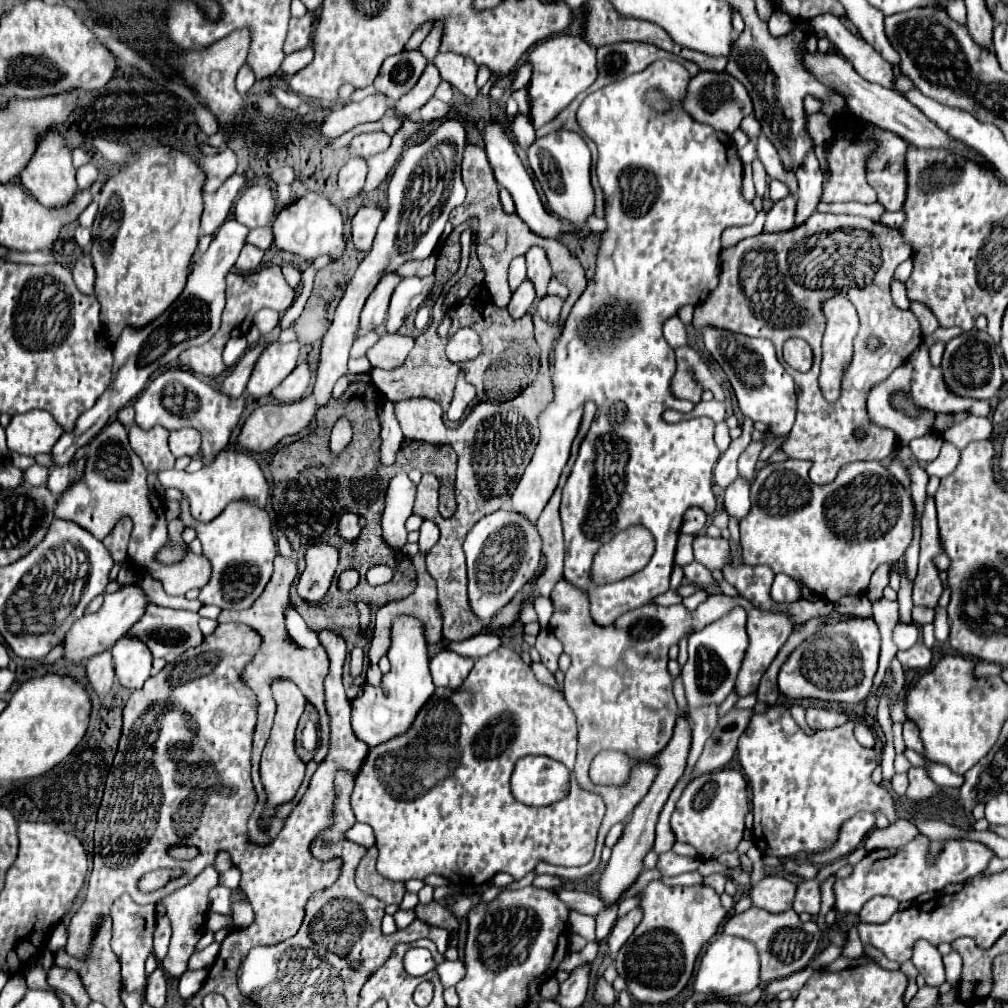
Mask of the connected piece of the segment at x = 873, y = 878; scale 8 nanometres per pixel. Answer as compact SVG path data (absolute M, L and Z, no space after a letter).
M920 833L918 837L914 837L908 843L908 853L904 851L904 847L898 847L894 853L890 853L884 859L876 857L878 851L874 851L872 855L862 859L858 865L854 865L852 875L836 881L836 905L834 907L842 913L844 911L858 913L862 909L862 905L868 899L872 899L874 895L888 895L888 897L894 897L896 901L914 901L922 893L938 893L948 883L964 883L966 879L980 875L988 867L990 859L994 857L994 851L978 841L954 839L954 841L946 843L938 861L934 865L928 865L928 861L926 861L928 843L930 841Z

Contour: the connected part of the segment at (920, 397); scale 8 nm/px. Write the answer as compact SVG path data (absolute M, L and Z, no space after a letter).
M922 343L910 357L908 363L914 367L910 381L910 395L918 407L924 407L934 413L972 413L988 417L988 401L974 401L968 397L958 397L948 391L948 385L942 377L942 369L930 363L928 345Z

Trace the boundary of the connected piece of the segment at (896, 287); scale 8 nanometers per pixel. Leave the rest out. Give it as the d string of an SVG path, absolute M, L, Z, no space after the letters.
M892 281L892 301L894 305L898 305L900 309L910 309L910 301L906 297L906 287L900 281Z

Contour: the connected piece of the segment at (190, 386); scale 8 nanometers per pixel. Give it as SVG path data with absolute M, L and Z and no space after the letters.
M174 369L158 375L134 401L136 423L142 429L150 429L154 425L162 425L166 429L182 429L182 427L196 427L202 433L201 453L204 465L208 465L226 445L230 439L232 429L238 425L240 415L244 411L246 397L226 397L224 393L212 389L208 383L200 381L190 371Z

